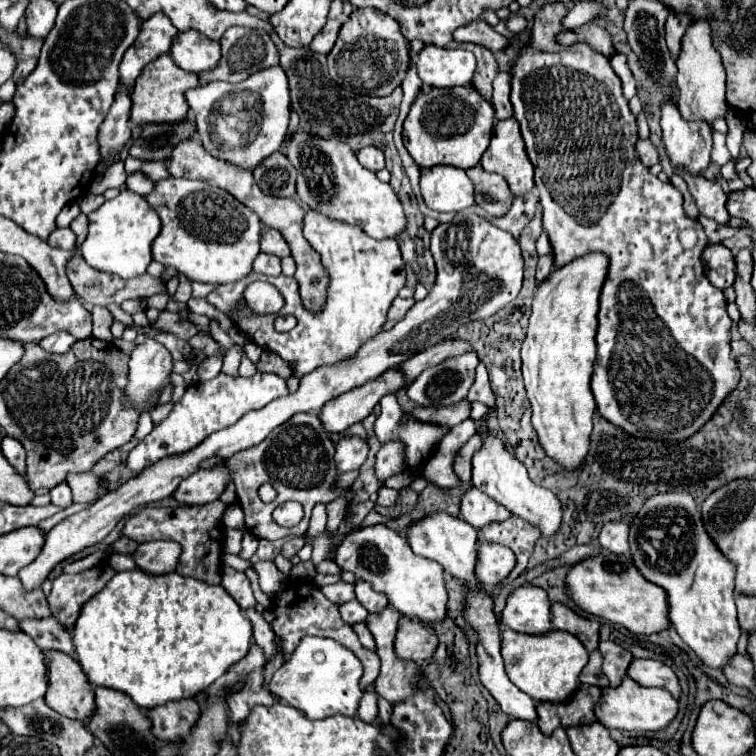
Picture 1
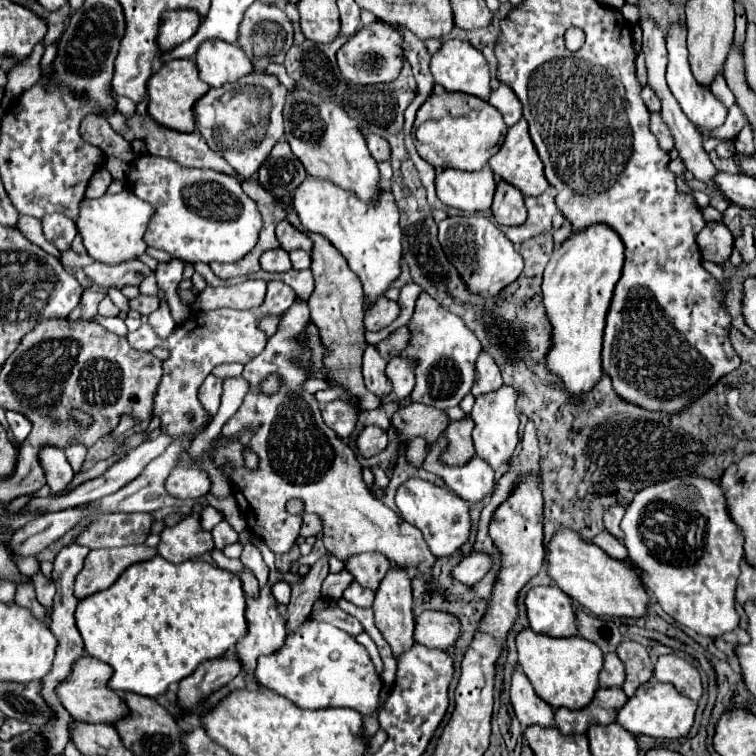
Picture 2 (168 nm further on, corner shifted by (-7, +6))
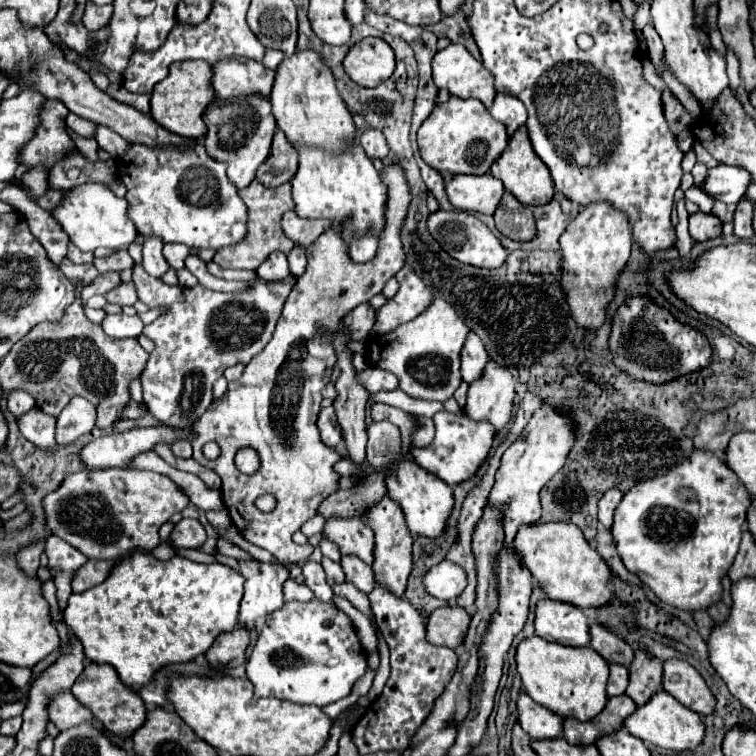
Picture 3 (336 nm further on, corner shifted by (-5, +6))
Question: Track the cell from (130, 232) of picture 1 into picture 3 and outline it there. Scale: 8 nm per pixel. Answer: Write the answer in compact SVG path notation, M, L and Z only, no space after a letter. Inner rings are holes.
M82 184L74 186L74 190L66 190L62 202L52 210L54 220L68 234L70 242L80 250L96 250L104 246L108 250L126 248L136 240L136 226L130 222L126 198L118 198L108 186L102 184Z

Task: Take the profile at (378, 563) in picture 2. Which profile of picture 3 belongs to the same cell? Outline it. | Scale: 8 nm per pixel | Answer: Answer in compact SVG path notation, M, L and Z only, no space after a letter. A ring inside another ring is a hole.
M328 518L324 534L340 546L342 554L356 554L366 564L374 562L374 534L362 518Z

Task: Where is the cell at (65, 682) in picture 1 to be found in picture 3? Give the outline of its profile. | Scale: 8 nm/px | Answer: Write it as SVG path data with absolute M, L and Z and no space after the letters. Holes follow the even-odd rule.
M88 664L84 668L84 672L78 676L78 680L72 686L74 696L94 714L94 718L98 718L106 730L110 730L114 736L120 738L128 738L132 736L146 720L146 706L144 700L130 690L128 686L122 684L122 680L118 678L116 670L112 666L98 666L98 664Z

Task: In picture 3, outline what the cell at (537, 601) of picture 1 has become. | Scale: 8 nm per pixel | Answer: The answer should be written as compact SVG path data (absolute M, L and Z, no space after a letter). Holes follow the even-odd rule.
M540 600L536 606L536 634L548 642L566 646L588 646L590 626L580 608L566 602Z

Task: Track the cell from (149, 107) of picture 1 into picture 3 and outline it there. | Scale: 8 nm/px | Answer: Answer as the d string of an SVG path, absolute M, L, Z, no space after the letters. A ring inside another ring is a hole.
M186 60L172 64L168 76L160 80L158 86L154 86L154 92L150 94L152 118L172 134L178 134L182 138L196 140L206 136L206 124L202 120L202 114L206 106L212 104L216 98L212 88L212 74L212 66L204 60Z

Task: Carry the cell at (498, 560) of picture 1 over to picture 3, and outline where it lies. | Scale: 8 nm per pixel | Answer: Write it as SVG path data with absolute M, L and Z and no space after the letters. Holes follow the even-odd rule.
M440 562L438 566L432 566L424 576L424 588L426 594L452 602L466 586L466 574L460 570L460 566L452 562Z

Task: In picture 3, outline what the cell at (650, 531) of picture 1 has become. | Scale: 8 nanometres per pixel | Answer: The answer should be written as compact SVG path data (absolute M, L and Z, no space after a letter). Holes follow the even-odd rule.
M696 448L686 462L674 466L670 472L632 486L614 510L610 534L624 566L634 572L644 582L644 586L652 588L662 602L688 612L700 608L706 610L706 606L720 600L720 580L738 554L748 504L750 492L726 466L726 460L712 450Z

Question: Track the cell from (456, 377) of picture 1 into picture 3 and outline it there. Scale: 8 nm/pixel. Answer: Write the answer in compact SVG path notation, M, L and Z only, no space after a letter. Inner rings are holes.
M434 300L426 312L418 318L398 326L394 332L384 336L372 336L368 340L368 360L372 366L392 372L400 388L412 398L440 400L444 402L460 386L460 350L468 336L468 326L462 322L458 312L444 300Z

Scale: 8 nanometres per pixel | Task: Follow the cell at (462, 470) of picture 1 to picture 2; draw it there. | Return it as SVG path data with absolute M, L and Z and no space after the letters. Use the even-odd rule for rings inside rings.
M470 418L450 422L450 426L444 432L444 436L448 438L448 446L444 454L440 454L440 460L446 462L446 466L462 466L464 462L468 462L468 458L474 456L472 430L474 422Z

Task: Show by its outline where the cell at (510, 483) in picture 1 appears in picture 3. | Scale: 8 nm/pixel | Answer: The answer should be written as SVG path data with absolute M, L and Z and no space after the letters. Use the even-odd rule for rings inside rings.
M492 358L478 382L470 384L466 414L474 420L490 420L498 430L506 428L512 418L512 400L516 394L516 378Z

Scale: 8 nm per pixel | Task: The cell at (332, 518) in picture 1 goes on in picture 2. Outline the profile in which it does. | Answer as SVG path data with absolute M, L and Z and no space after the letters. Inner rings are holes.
M332 554L322 556L312 570L304 576L304 580L292 584L292 598L288 604L288 612L286 612L286 634L292 636L300 624L308 618L314 602L322 596L320 594L320 584L322 580L328 576L328 560L332 558Z

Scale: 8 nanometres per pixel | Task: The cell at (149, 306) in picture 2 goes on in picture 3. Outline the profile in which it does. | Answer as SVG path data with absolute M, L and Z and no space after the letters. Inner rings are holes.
M120 282L114 290L106 292L104 298L106 298L108 302L120 304L120 306L132 306L132 304L138 300L138 296L136 296L136 288L134 288L132 282Z

